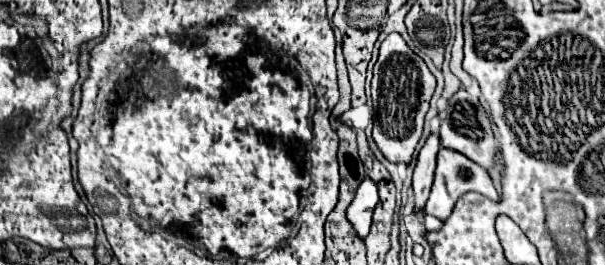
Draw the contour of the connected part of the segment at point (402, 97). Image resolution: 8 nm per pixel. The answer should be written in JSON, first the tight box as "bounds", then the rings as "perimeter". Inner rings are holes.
{"bounds":[371,32,435,162],"perimeter":[[[393,32],[389,34],[381,48],[379,48],[379,60],[373,68],[373,80],[371,80],[371,98],[375,108],[373,118],[373,140],[377,142],[383,156],[391,162],[411,162],[413,150],[421,138],[423,118],[429,110],[429,100],[435,90],[435,76],[429,72],[427,64],[417,56],[407,42],[401,38],[401,34]]]}

